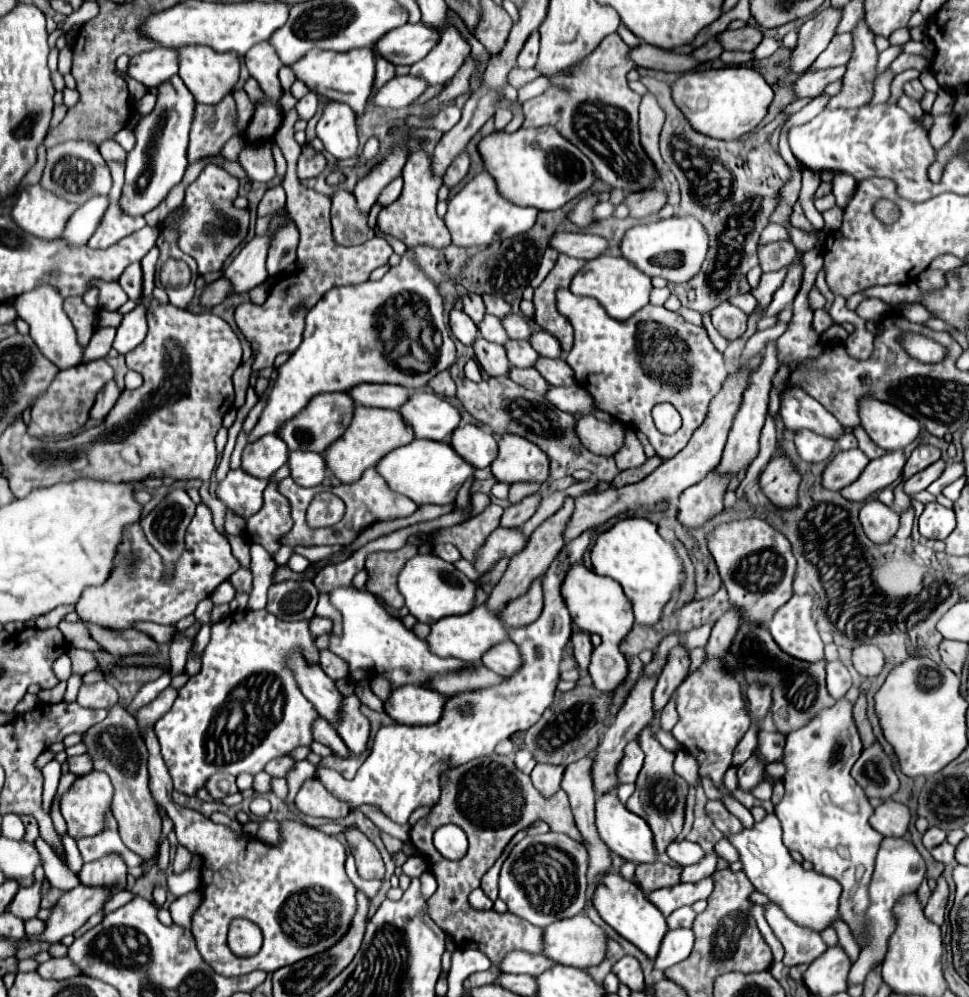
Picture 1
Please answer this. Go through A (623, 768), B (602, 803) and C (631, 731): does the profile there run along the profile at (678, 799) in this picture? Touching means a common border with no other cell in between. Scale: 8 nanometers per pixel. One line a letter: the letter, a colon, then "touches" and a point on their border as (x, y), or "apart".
A: touches (643, 759)
B: touches (646, 824)
C: touches (641, 730)

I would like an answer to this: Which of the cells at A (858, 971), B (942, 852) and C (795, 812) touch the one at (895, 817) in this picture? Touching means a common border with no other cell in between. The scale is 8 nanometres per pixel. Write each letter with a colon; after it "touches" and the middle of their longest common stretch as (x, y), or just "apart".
A: touches (893, 837)
B: apart
C: touches (872, 827)

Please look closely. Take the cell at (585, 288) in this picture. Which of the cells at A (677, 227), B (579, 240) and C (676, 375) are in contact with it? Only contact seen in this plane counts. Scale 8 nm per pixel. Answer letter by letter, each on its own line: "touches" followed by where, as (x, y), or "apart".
A: touches (636, 266)
B: touches (594, 257)
C: touches (604, 308)

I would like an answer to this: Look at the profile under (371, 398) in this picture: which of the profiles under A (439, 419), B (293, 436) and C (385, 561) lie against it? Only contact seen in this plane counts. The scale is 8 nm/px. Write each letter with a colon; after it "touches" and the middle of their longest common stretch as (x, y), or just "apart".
A: touches (405, 400)
B: touches (351, 398)
C: apart

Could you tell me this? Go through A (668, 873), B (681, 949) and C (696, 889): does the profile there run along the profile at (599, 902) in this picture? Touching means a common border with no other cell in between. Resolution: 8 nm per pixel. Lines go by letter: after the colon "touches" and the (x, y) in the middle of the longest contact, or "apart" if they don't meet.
A: touches (640, 887)
B: touches (660, 944)
C: touches (655, 906)

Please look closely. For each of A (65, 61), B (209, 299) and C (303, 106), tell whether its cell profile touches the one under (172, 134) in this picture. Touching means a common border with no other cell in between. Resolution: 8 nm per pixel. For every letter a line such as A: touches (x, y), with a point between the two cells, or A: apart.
A: apart
B: apart
C: apart

